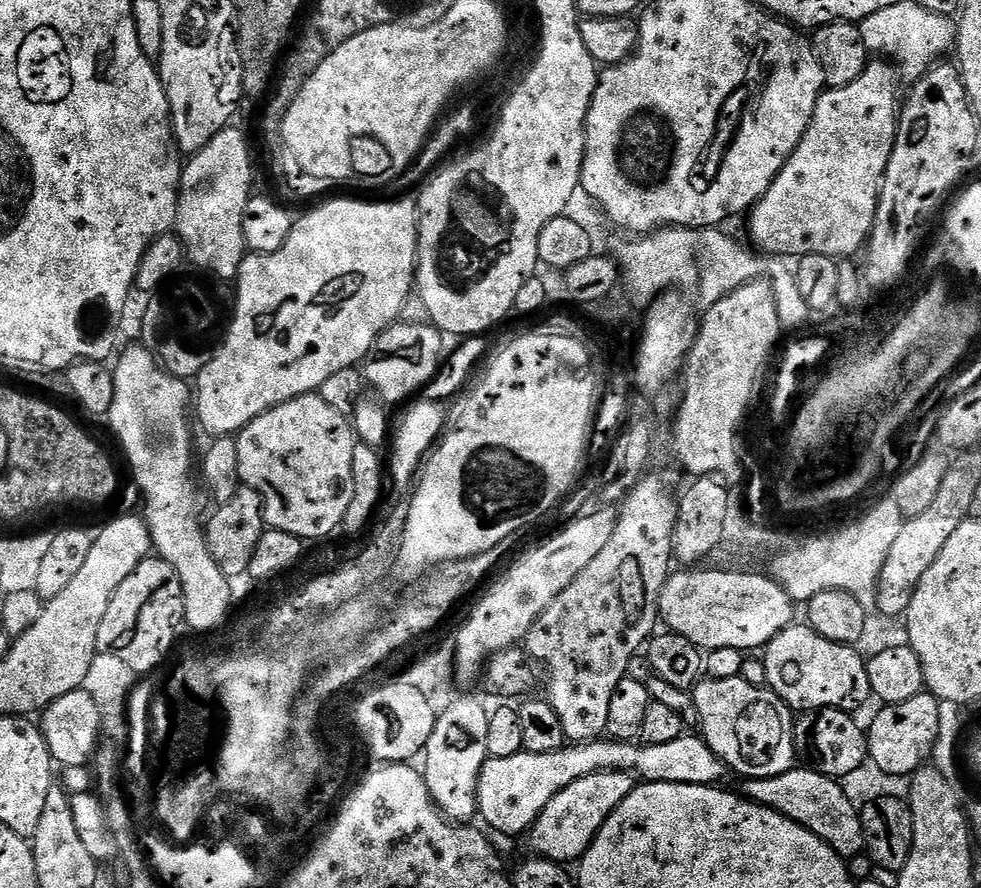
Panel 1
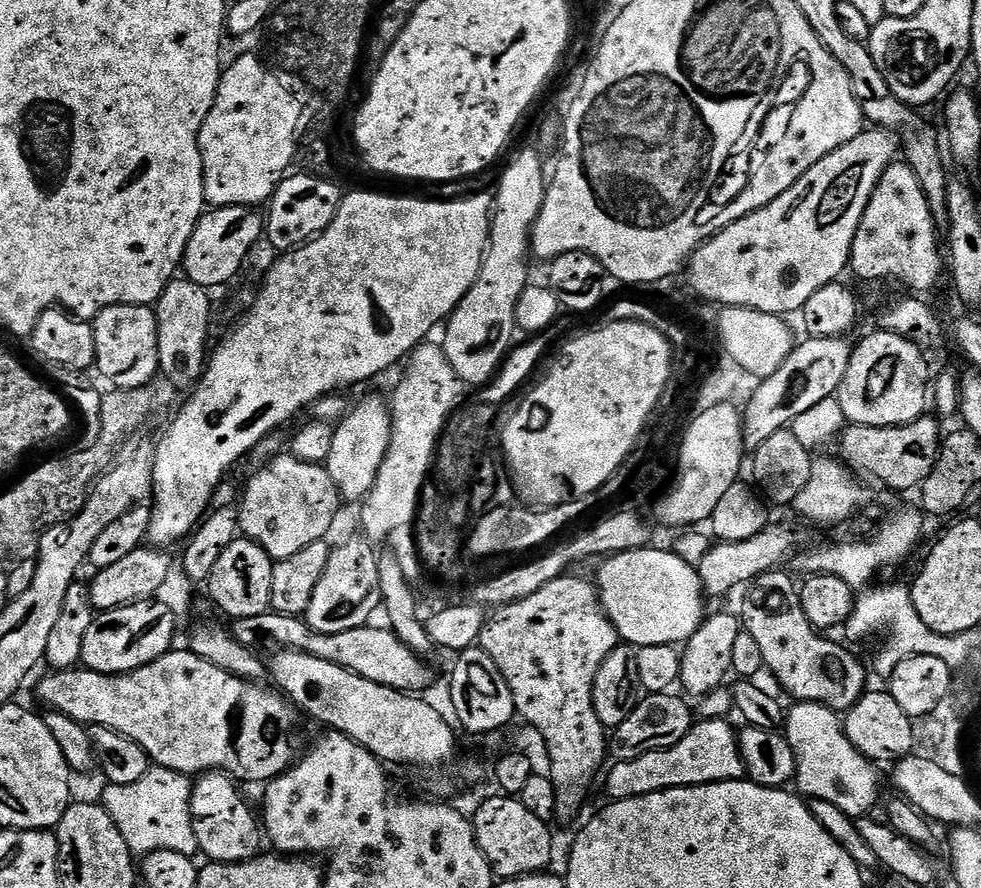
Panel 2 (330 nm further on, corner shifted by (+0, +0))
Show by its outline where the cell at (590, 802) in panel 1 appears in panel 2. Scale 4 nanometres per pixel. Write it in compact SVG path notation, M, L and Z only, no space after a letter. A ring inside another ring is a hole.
M727 719L722 720L700 720L693 723L692 728L678 742L678 746L670 746L666 750L658 750L646 754L642 758L634 760L621 760L613 763L607 769L608 772L608 792L612 795L613 801L629 800L635 796L645 796L655 792L665 792L671 788L693 788L699 784L717 784L723 780L742 780L745 779L744 759L740 753L740 741L737 729L728 725Z

